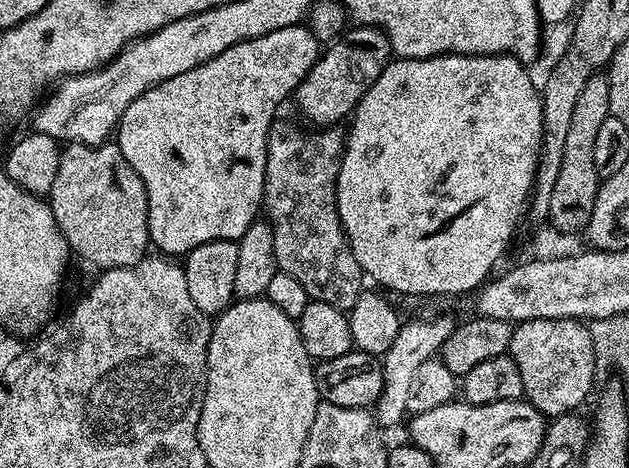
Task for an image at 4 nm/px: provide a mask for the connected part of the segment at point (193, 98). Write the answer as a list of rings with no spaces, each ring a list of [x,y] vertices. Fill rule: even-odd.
[[[300,23],[298,25],[290,25],[289,27],[281,27],[281,31],[269,31],[269,35],[261,35],[257,39],[249,39],[248,41],[239,41],[233,47],[229,47],[225,51],[221,51],[221,55],[217,55],[213,59],[209,59],[205,63],[201,63],[197,67],[193,67],[193,71],[185,71],[181,75],[173,75],[173,79],[165,79],[165,83],[157,83],[149,91],[145,91],[137,99],[133,99],[133,103],[129,103],[129,107],[125,107],[125,115],[121,115],[119,120],[119,127],[117,130],[117,144],[121,155],[125,155],[125,163],[129,163],[133,167],[133,171],[137,171],[137,175],[141,175],[141,179],[147,188],[147,202],[149,203],[149,235],[151,236],[151,245],[154,246],[160,254],[175,255],[171,253],[186,254],[188,250],[201,247],[201,243],[209,243],[210,241],[234,241],[238,242],[241,235],[245,235],[245,231],[249,231],[249,227],[260,216],[263,208],[263,192],[265,191],[265,159],[267,158],[267,136],[271,130],[272,125],[277,120],[275,112],[279,109],[279,104],[283,100],[290,98],[295,90],[299,88],[299,84],[304,81],[309,75],[311,68],[315,66],[315,62],[321,56],[321,43],[311,33],[310,28],[306,24]]]

